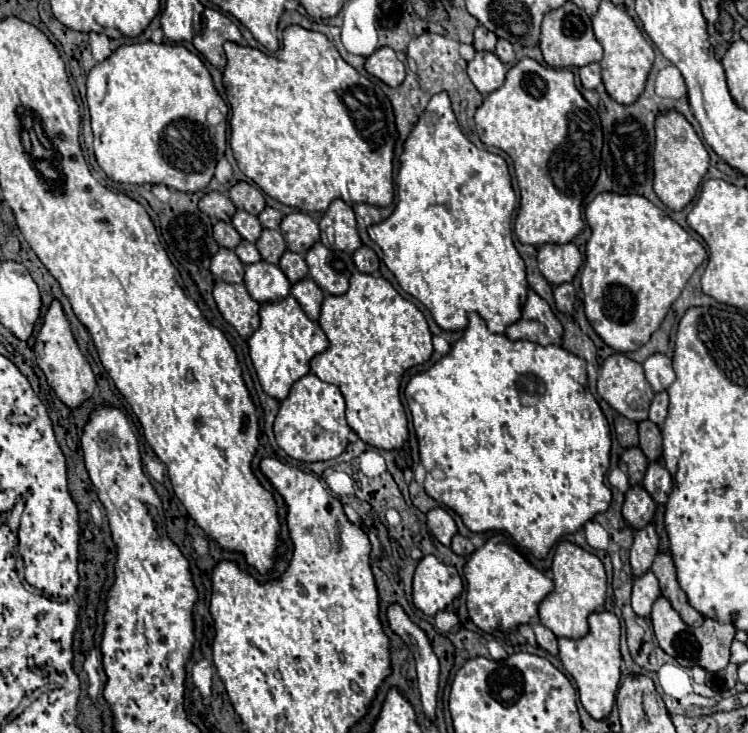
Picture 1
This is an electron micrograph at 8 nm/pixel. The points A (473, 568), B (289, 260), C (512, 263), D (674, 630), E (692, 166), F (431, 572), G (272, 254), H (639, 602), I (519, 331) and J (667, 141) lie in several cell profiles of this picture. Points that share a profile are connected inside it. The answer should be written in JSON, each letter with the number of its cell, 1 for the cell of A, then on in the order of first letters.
{"A":1,"B":2,"C":3,"D":4,"E":5,"F":6,"G":7,"H":8,"I":9,"J":5}

